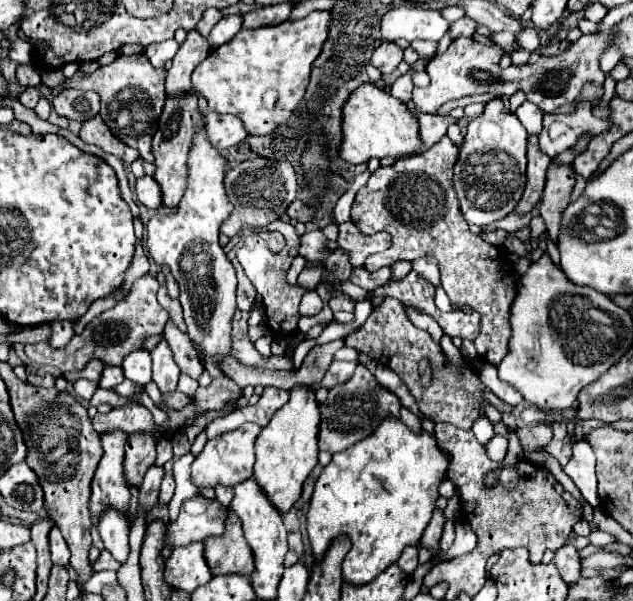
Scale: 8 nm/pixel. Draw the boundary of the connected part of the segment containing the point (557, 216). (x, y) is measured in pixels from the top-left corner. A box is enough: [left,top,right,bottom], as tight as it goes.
[541,165,575,247]

